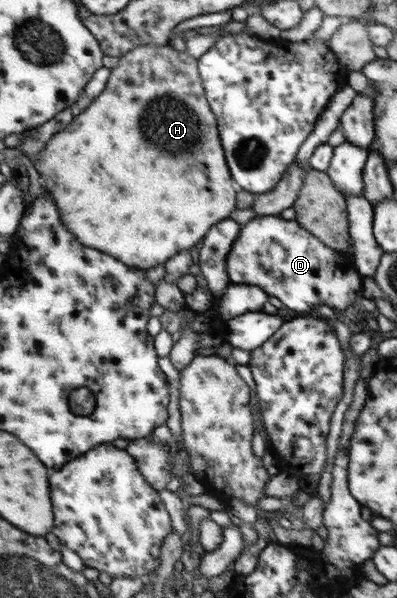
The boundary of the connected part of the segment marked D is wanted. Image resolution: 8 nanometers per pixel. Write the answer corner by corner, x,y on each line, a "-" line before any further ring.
255,215
240,227
227,253
225,270
231,283
257,286
289,310
309,313
319,305
350,309
361,292
363,277
344,252
322,243
293,219
281,220
278,215

